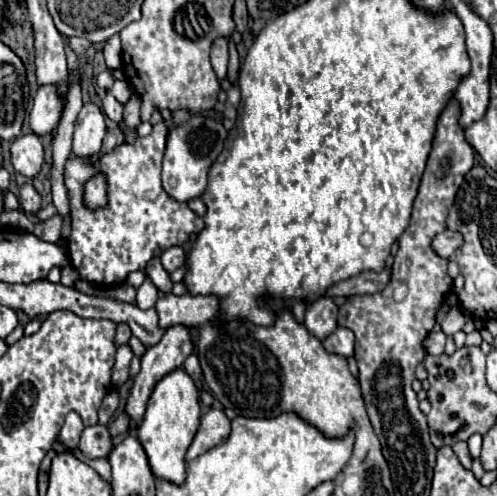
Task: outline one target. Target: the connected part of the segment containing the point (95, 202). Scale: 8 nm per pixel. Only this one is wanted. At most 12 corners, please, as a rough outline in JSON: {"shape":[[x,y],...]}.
{"shape":[[97,175],[85,183],[85,201],[89,207],[103,207],[105,177]]}

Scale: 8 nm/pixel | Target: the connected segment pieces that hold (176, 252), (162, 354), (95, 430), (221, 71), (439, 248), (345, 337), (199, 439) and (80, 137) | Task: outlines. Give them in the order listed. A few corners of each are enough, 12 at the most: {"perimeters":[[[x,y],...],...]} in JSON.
{"perimeters":[[[177,245],[165,249],[161,263],[169,273],[185,263],[185,251]],[[173,325],[141,357],[125,405],[139,427],[153,387],[191,355],[191,327]],[[105,425],[83,429],[79,451],[87,459],[107,457],[113,439]],[[227,39],[211,47],[211,65],[219,81],[227,77]],[[445,229],[435,235],[431,247],[439,257],[449,259],[461,247],[461,235]],[[337,327],[323,341],[327,353],[353,357],[355,335]],[[221,409],[201,417],[199,431],[185,455],[201,453],[225,443],[231,421]],[[85,103],[73,135],[73,155],[101,149],[105,115]]]}

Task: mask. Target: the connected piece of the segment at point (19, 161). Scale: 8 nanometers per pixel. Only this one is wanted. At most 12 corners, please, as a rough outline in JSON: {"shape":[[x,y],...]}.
{"shape":[[21,135],[11,143],[13,169],[35,177],[43,165],[37,135]]}

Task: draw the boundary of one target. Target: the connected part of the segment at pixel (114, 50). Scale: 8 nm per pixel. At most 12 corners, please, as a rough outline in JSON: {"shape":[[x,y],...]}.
{"shape":[[117,35],[105,43],[107,67],[119,69],[121,41]]}

